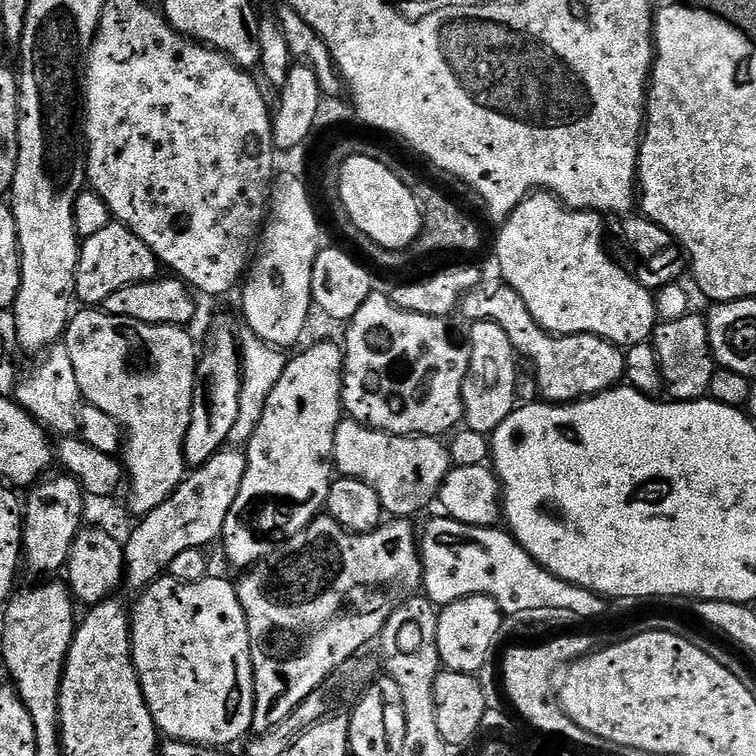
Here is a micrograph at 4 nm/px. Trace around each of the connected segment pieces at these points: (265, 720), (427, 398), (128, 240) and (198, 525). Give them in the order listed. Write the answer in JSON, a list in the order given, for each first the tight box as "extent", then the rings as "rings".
[{"extent":[235,514,424,733],"rings":[[[321,514],[300,533],[298,543],[301,548],[293,556],[277,564],[253,566],[241,575],[244,577],[240,581],[235,581],[250,638],[256,695],[252,727],[257,733],[278,726],[298,702],[317,691],[337,668],[353,659],[359,648],[366,647],[371,640],[373,643],[386,618],[390,618],[393,610],[421,587],[424,571],[420,566],[418,532],[408,524],[411,523],[407,519],[396,518],[381,523],[373,532],[354,533],[347,532],[331,516]]]},{"extent":[340,291,469,437],"rings":[[[373,291],[358,314],[347,321],[342,339],[344,350],[344,385],[340,391],[342,408],[351,419],[367,424],[379,432],[395,436],[443,437],[464,420],[461,398],[463,379],[467,374],[469,349],[452,333],[449,321],[443,316],[427,316],[407,312],[394,306],[391,295]]]},{"extent":[75,222,162,306],"rings":[[[109,222],[102,230],[96,234],[83,237],[80,246],[80,257],[76,267],[76,291],[75,299],[80,299],[84,306],[100,306],[110,294],[122,290],[131,284],[137,284],[143,280],[155,280],[161,275],[162,265],[156,256],[151,252],[146,244],[124,224],[119,222]]]},{"extent":[122,446,247,590],"rings":[[[228,446],[223,450],[216,452],[214,458],[210,458],[202,465],[201,468],[191,469],[185,475],[184,481],[175,488],[154,510],[150,510],[139,521],[140,524],[128,536],[128,541],[123,541],[124,549],[124,567],[122,569],[123,579],[128,580],[128,584],[135,590],[143,590],[155,580],[161,579],[167,573],[170,562],[178,558],[178,554],[184,553],[185,550],[194,550],[195,548],[207,549],[207,544],[212,544],[221,539],[224,535],[224,523],[226,514],[230,514],[230,506],[234,506],[234,498],[238,498],[238,486],[242,486],[242,478],[246,474],[247,455],[235,447]]]}]

